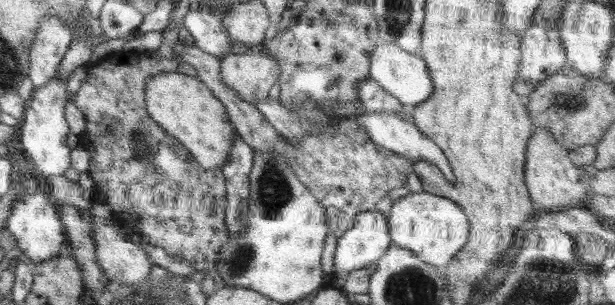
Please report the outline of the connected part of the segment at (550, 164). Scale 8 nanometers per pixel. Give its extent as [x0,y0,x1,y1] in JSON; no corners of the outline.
[525,128,594,211]

